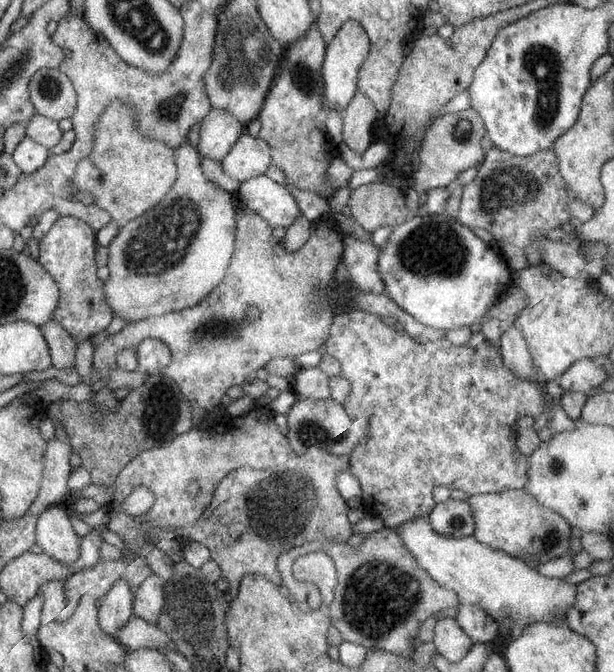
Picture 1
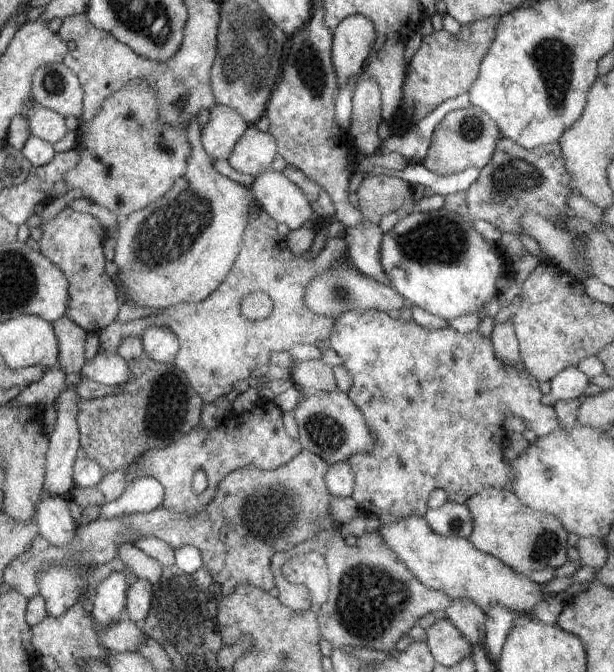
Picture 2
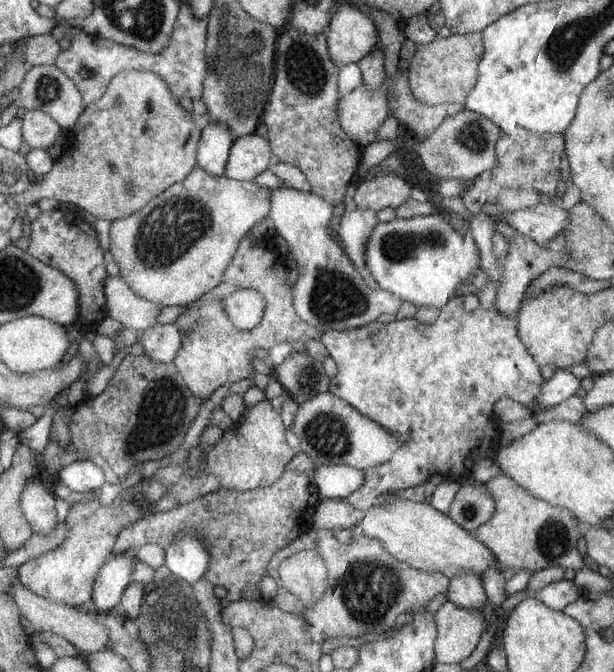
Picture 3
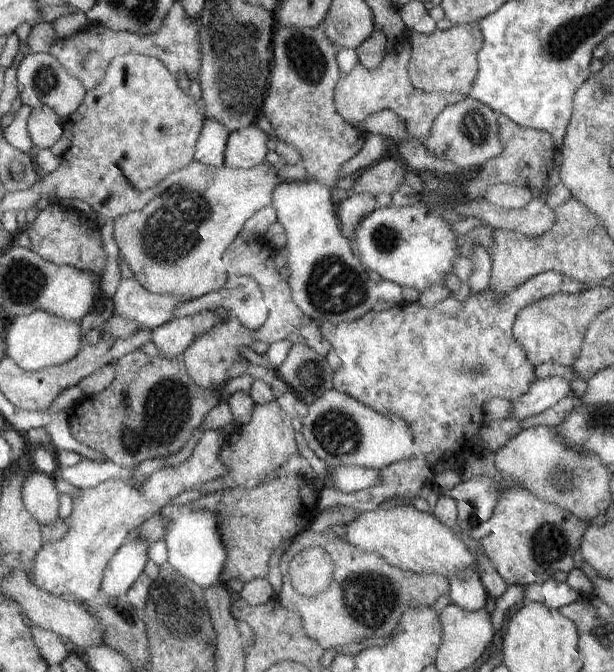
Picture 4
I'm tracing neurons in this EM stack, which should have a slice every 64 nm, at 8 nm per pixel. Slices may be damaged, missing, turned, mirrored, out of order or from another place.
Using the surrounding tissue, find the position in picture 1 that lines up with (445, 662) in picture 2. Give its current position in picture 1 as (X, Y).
(452, 657)

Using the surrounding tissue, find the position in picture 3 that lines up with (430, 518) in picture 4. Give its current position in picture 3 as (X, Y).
(429, 508)

